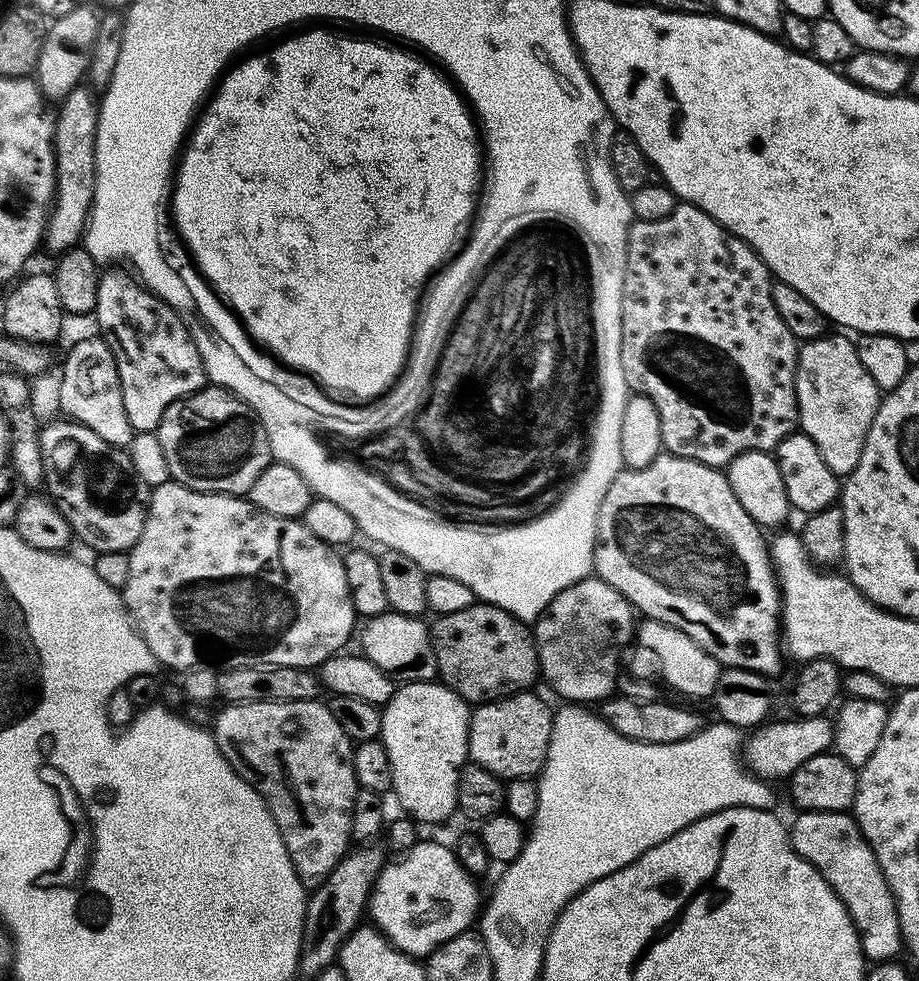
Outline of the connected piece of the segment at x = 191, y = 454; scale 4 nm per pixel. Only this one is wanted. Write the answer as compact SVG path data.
M205 386L193 396L175 400L166 414L162 414L162 422L155 433L162 442L171 479L195 492L225 492L228 496L244 496L250 486L254 486L254 478L258 478L258 474L262 474L262 470L273 463L270 442L266 438L266 430L262 430L260 420L252 413L247 402L224 388Z

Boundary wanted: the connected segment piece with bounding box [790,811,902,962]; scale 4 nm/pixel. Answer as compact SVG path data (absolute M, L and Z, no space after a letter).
M801 811L800 817L790 824L790 839L792 848L806 862L810 862L820 871L822 878L838 894L838 898L846 906L850 918L856 923L860 935L860 945L865 957L872 962L892 962L902 952L900 938L900 923L896 913L896 903L892 897L890 886L878 866L878 858L874 850L864 841L860 827L856 824L855 816L848 812L806 812Z

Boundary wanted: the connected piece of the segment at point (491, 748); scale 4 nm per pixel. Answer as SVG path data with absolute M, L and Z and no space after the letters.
M529 690L526 692L515 692L512 696L503 696L501 700L492 700L488 704L482 704L473 707L470 712L470 719L468 722L468 754L471 763L482 766L486 770L490 770L493 774L503 778L505 781L513 780L514 778L522 778L523 776L535 777L544 768L546 762L546 754L550 746L550 734L552 733L552 717L554 715L553 709L548 709L548 704L540 696L535 696L535 691Z

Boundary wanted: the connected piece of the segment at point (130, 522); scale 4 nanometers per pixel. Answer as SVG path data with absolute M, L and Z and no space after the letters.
M59 418L60 420L52 420L48 425L40 428L40 453L44 459L44 471L46 473L46 488L50 493L51 499L55 500L60 506L60 512L66 518L66 522L70 522L72 527L72 535L77 541L81 540L88 548L93 548L93 553L101 552L131 552L132 547L138 542L138 538L142 534L142 530L146 526L146 518L148 517L148 497L150 489L146 482L142 482L142 478L138 478L138 473L134 470L134 462L130 462L127 451L122 448L112 448L106 442L102 442L102 438L98 438L98 434L94 434L94 430L90 430L86 426L82 426L77 420L67 418Z

